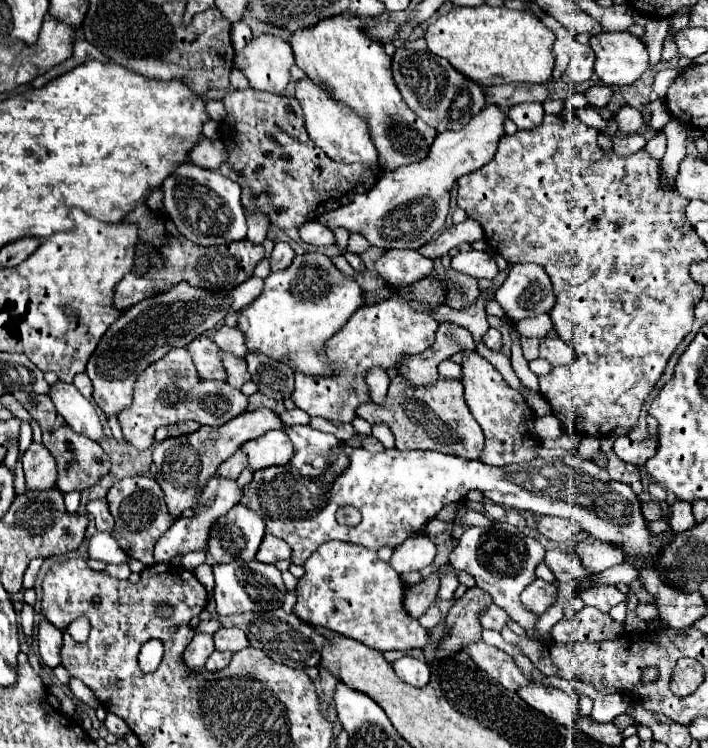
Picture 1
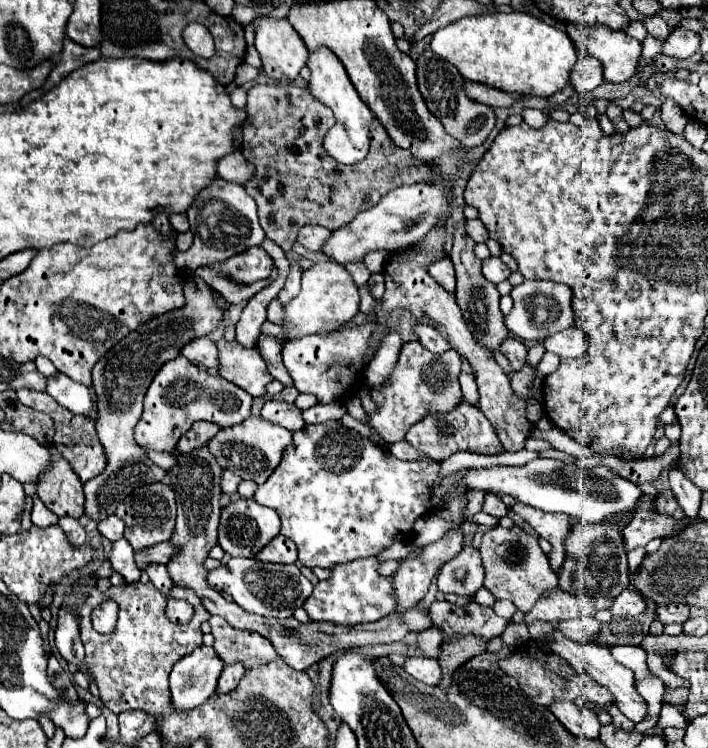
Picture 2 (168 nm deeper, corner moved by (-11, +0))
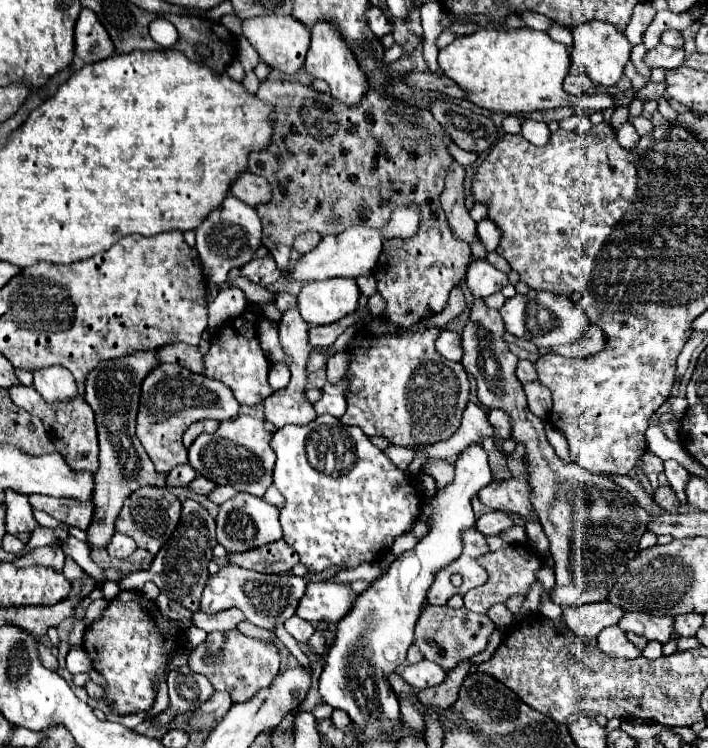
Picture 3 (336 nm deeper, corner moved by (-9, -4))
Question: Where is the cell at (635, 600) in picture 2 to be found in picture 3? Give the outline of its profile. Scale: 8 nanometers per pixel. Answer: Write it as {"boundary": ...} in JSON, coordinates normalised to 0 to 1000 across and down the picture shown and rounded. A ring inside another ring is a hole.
{"boundary":[[[883,818],[883,824],[874,832],[874,840],[883,845],[897,845],[903,850],[911,850],[914,856],[928,856],[934,861],[945,858],[953,848],[951,842],[951,826],[939,824],[922,824],[908,818]]]}

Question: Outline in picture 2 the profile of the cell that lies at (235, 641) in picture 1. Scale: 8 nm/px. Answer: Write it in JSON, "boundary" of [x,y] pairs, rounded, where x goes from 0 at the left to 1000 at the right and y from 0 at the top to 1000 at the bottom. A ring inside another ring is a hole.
{"boundary":[[[298,824],[295,834],[304,850],[301,866],[315,888],[343,885],[346,893],[355,893],[360,888],[374,888],[391,877],[383,858],[363,845],[332,842],[309,824]]]}

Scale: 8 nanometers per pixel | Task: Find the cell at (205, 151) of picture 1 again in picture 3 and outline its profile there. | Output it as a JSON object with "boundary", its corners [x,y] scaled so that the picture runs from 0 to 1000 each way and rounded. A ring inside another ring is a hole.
{"boundary":[[[343,230],[332,246],[326,249],[326,259],[332,265],[338,265],[340,270],[346,270],[355,278],[363,278],[366,273],[380,270],[383,265],[383,249],[374,238],[360,235],[355,230]]]}

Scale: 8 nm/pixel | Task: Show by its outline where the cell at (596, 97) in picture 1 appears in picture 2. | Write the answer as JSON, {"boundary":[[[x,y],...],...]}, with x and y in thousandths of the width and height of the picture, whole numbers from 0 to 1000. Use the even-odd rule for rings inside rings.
{"boundary":[[[860,136],[860,142],[857,142],[857,155],[860,155],[860,160],[871,168],[871,174],[877,174],[877,176],[886,174],[886,166],[883,166],[883,160],[880,160],[880,147],[877,147],[877,142]]]}

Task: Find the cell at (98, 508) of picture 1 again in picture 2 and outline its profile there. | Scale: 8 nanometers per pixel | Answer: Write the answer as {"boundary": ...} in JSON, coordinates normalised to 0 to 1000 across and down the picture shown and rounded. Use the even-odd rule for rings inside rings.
{"boundary":[[[157,687],[157,690],[151,690],[145,698],[140,698],[140,711],[143,711],[151,722],[157,722],[157,725],[174,719],[174,706],[177,706],[174,695],[165,693],[162,687]]]}

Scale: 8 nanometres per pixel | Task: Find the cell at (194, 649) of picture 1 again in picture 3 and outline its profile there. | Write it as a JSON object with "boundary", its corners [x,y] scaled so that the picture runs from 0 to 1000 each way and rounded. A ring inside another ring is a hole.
{"boundary":[[[267,890],[242,896],[239,906],[236,906],[236,914],[239,914],[242,944],[239,944],[236,952],[222,957],[225,971],[236,971],[239,963],[250,952],[273,952],[301,928],[298,912],[290,904],[267,896]]]}

